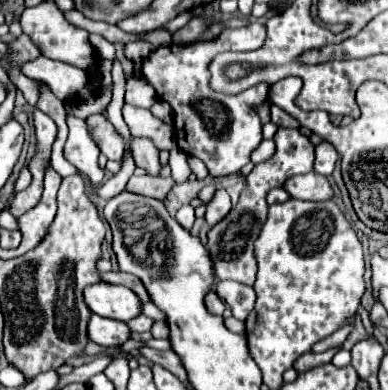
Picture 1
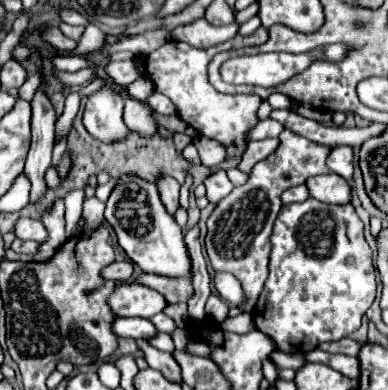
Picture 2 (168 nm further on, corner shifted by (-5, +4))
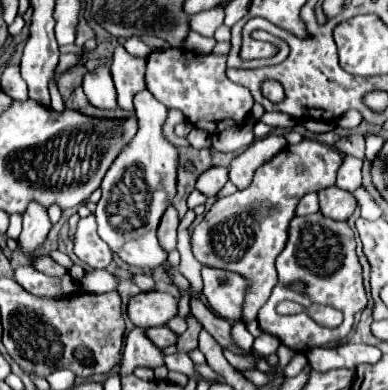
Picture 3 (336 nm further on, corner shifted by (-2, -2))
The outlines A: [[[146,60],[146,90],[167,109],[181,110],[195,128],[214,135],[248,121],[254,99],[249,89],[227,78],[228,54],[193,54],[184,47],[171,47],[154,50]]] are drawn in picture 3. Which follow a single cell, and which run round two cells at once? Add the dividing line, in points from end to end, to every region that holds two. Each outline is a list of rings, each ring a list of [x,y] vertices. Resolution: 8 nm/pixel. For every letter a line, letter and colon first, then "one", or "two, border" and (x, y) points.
A: one

